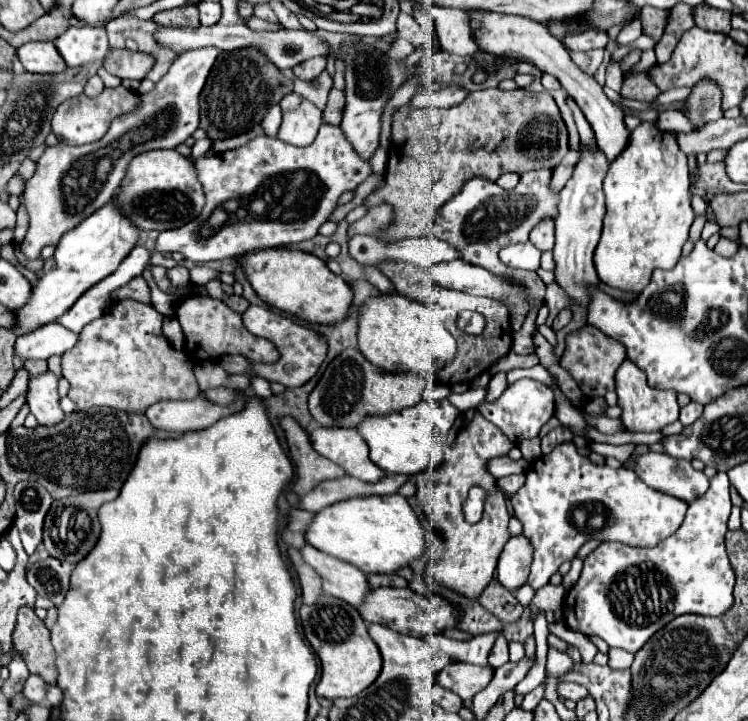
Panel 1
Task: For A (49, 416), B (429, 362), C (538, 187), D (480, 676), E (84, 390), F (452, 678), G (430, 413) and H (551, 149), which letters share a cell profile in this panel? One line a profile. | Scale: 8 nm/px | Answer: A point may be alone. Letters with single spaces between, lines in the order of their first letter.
A
B
C
D F
E
G
H

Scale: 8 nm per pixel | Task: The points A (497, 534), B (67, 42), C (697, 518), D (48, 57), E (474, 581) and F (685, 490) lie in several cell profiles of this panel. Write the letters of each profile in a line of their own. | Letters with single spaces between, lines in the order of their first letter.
A E
B
C
D
F

